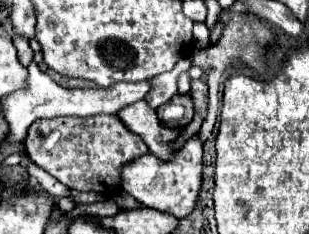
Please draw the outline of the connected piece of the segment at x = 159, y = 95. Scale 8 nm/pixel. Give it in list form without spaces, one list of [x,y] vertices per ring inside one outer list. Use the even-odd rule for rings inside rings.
[[[182,59],[172,71],[153,77],[151,83],[155,85],[152,87],[152,93],[146,95],[146,103],[148,103],[152,109],[160,107],[162,103],[168,103],[168,101],[172,99],[172,95],[176,93],[176,79],[178,79],[178,75],[184,73],[184,71],[188,71],[190,65],[192,65],[192,63],[190,63],[188,59]]]

